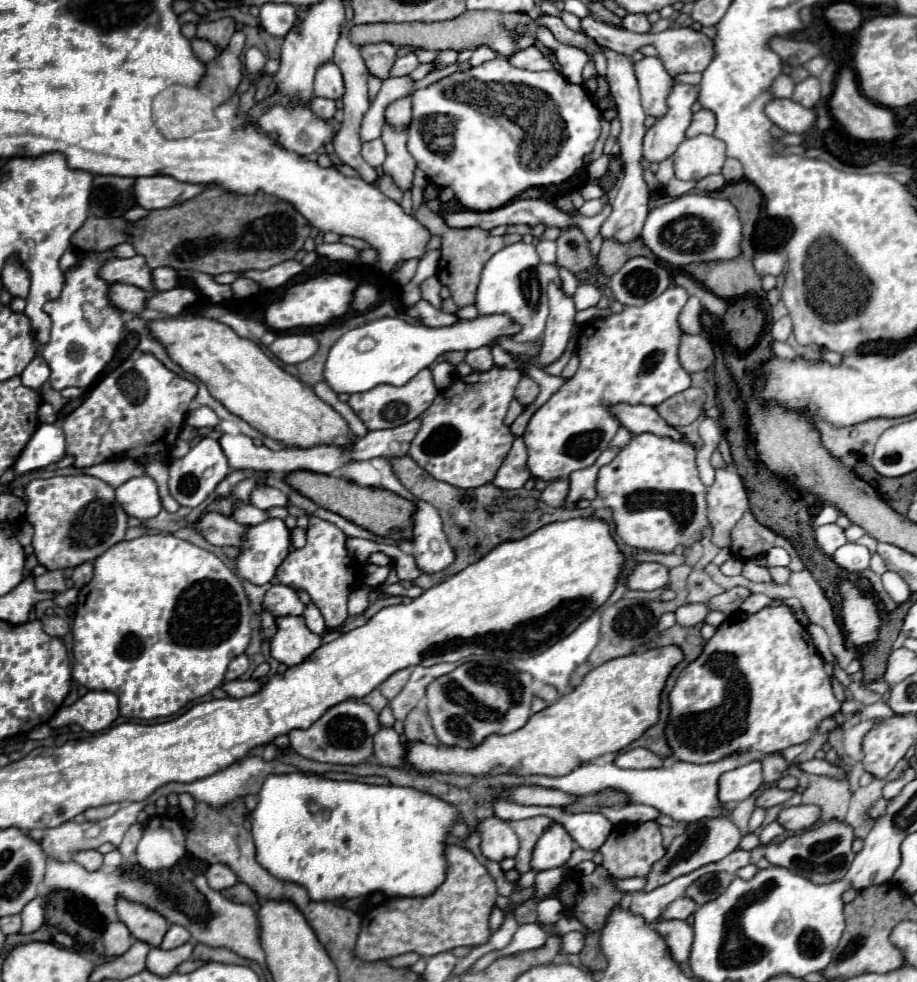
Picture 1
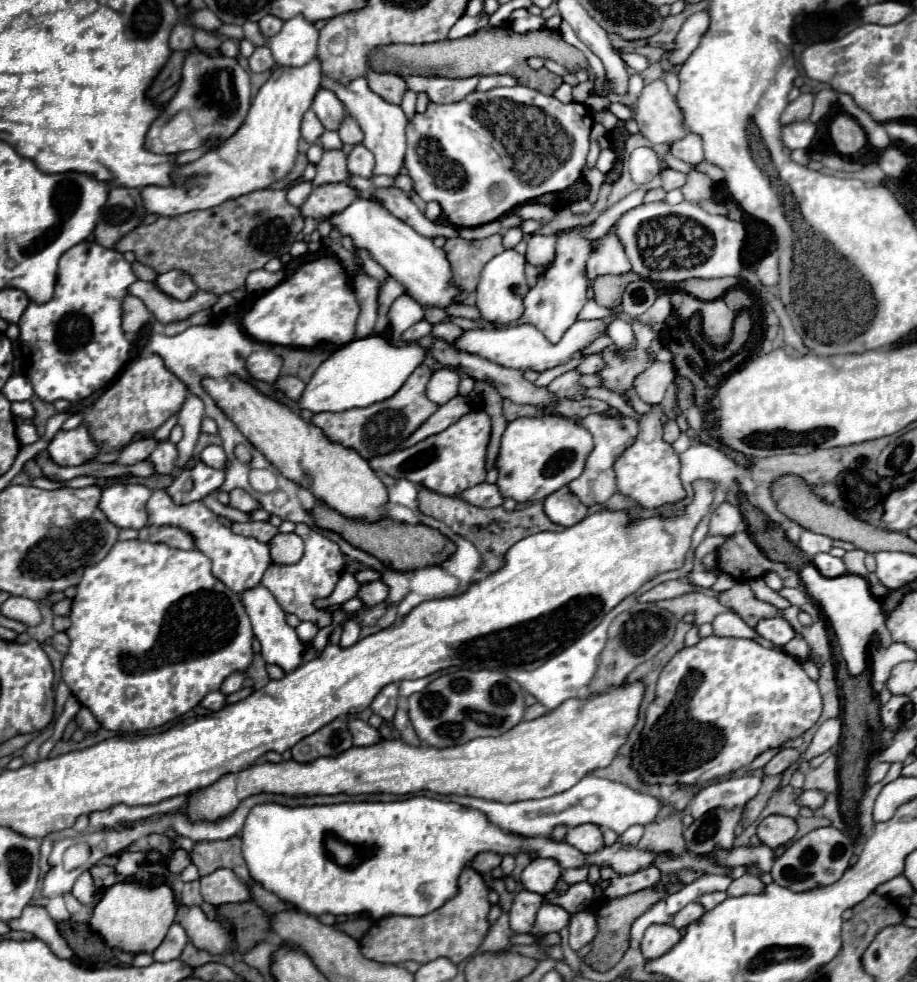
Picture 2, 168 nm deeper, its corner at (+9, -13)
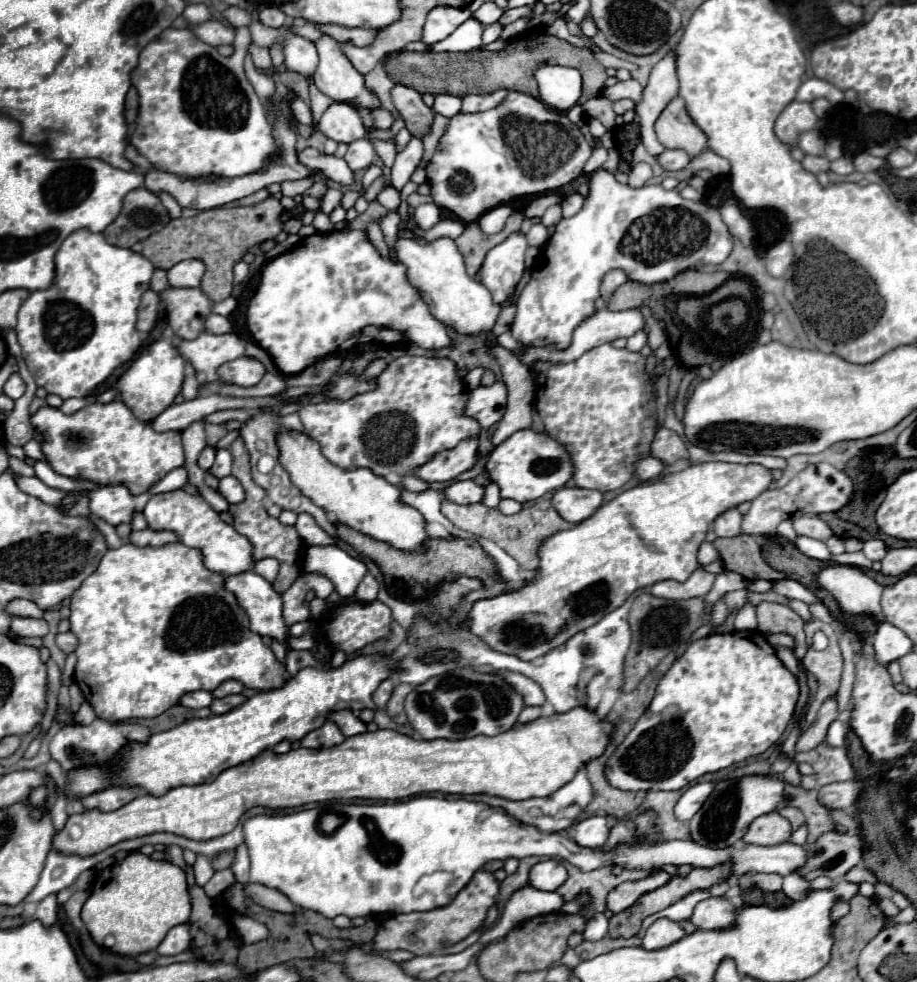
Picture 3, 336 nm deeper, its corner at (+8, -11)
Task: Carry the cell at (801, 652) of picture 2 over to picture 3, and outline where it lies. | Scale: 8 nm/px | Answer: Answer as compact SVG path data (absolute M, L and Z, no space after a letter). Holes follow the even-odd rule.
M761 602L761 604L757 604L757 620L759 620L759 630L763 634L785 632L785 634L795 636L795 640L797 640L795 656L797 658L805 656L805 648L807 648L805 632L803 632L805 622L789 606L775 604L775 602Z

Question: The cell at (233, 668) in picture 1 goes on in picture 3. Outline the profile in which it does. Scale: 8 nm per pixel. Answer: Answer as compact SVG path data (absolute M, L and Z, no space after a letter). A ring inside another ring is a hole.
M227 680L227 682L223 682L219 688L215 688L211 694L213 694L213 698L225 698L225 696L229 696L229 694L241 694L241 690L243 690L243 684L241 684L241 682L237 682L237 680Z

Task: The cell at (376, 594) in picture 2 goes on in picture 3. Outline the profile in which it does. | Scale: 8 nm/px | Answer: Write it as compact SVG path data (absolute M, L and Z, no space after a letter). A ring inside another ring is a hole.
M365 574L365 578L361 580L361 586L355 592L355 598L359 602L373 602L377 598L377 592L379 592L377 580L371 574Z

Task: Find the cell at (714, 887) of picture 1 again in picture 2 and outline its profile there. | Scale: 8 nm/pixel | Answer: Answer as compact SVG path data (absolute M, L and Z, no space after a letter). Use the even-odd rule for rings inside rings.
M710 892L710 894L704 894L698 898L698 904L704 906L704 910L712 910L714 906L718 906L720 902L726 900L726 892Z

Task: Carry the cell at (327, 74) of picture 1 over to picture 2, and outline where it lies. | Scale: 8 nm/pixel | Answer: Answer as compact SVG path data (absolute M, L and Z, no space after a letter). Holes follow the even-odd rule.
M328 88L318 90L318 94L314 96L314 102L312 102L312 110L316 112L316 116L320 118L320 122L324 124L326 130L338 130L342 118L346 116L344 104Z

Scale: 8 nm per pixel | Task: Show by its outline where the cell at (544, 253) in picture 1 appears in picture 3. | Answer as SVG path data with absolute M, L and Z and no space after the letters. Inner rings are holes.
M533 224L533 228L531 228L529 234L527 234L527 240L529 240L531 246L539 246L539 248L543 248L543 246L547 244L547 240L549 240L547 228L545 228L543 224Z

